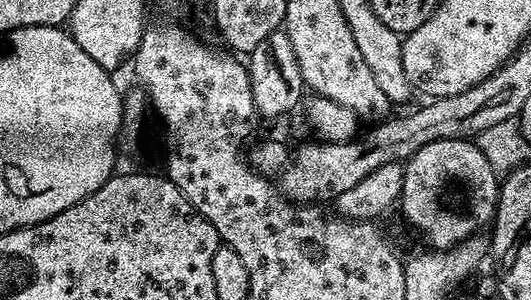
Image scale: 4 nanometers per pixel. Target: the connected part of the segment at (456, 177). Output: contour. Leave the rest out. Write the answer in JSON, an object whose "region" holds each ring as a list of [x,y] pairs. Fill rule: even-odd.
{"region":[[[440,138],[409,158],[404,166],[402,207],[408,222],[429,242],[433,251],[451,250],[459,242],[479,235],[496,216],[498,175],[490,160],[476,146],[475,141],[462,138]]]}

